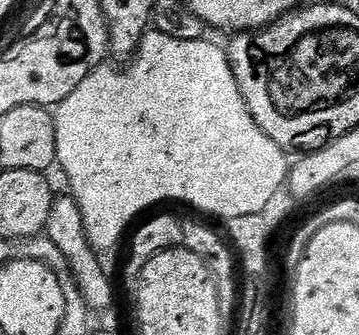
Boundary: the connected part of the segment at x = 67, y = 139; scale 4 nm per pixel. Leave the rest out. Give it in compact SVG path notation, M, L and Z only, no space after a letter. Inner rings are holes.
M150 29L141 37L136 54L128 59L129 66L123 67L122 70L117 66L109 66L110 64L95 67L87 76L87 80L83 80L83 84L79 84L79 88L75 88L75 92L71 92L67 100L56 106L53 123L59 143L59 170L61 166L66 180L69 181L68 189L83 212L83 224L89 243L98 251L111 249L124 236L125 229L127 234L130 227L146 213L144 210L156 202L165 202L168 198L173 202L190 202L195 209L202 210L205 214L214 214L217 218L228 220L239 216L251 216L251 212L259 212L259 208L264 208L270 202L271 196L275 196L275 192L279 192L286 185L291 169L290 159L285 159L288 158L286 151L282 150L279 144L275 144L275 140L271 140L271 136L267 136L267 132L263 132L259 124L255 124L239 92L239 84L233 75L228 53L209 41L175 40L172 36L163 36L163 32Z

